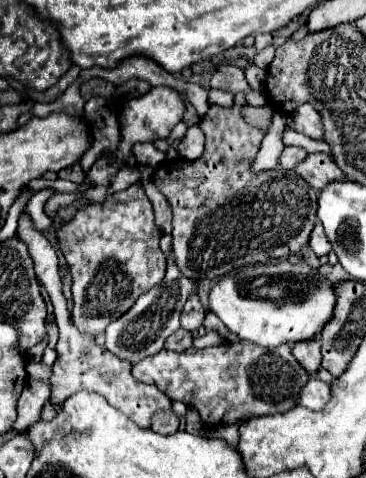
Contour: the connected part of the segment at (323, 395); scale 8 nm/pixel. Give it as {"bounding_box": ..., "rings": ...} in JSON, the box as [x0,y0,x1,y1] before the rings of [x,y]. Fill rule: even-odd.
{"bounding_box":[298,377,332,411],"rings":[[[312,377],[304,385],[298,403],[304,405],[304,407],[308,407],[308,409],[312,409],[312,411],[320,411],[330,401],[330,397],[332,397],[330,385],[324,383],[324,381],[320,381],[320,379],[316,379],[316,377]]]}

